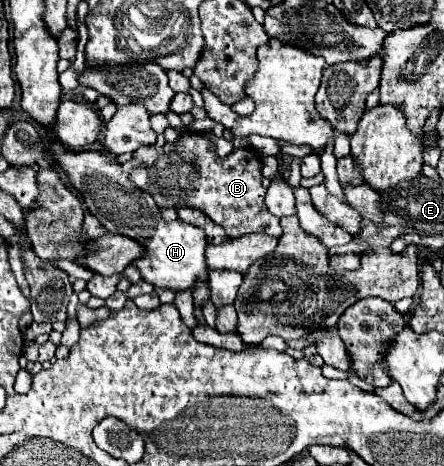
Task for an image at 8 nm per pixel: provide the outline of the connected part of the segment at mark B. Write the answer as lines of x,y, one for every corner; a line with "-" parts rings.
199,133
181,135
175,143
165,147
145,147
133,153
135,159
143,161
143,169
131,173
131,181
153,195
159,207
195,207
209,215
217,225
225,229
229,237
241,237
247,233
267,233
281,237
279,219
273,217
265,207
265,187
261,185
261,163
259,151
235,149
225,159
219,159
209,139

